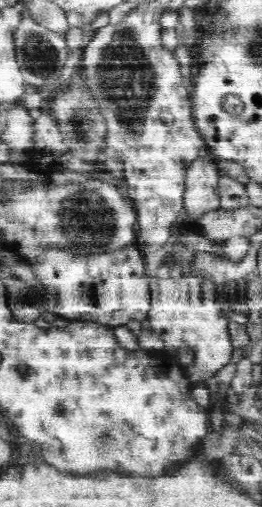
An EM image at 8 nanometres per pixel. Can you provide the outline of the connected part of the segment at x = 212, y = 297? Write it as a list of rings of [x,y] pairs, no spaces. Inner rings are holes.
[[[208,270],[198,273],[188,273],[179,279],[168,280],[152,277],[149,279],[150,307],[148,310],[149,325],[156,331],[166,343],[165,348],[174,345],[189,345],[196,351],[196,369],[189,367],[188,377],[196,384],[203,377],[214,376],[224,365],[230,363],[234,344],[230,337],[230,326],[226,313],[222,311],[220,293],[218,293],[218,282]],[[162,301],[166,305],[162,305]]]

